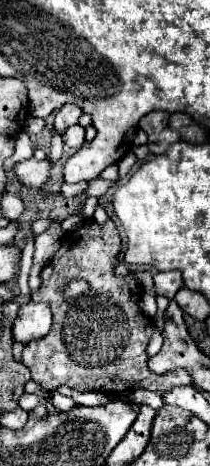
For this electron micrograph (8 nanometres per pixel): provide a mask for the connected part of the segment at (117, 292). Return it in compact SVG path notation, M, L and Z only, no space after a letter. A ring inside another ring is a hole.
M89 219L79 229L63 235L59 251L47 267L43 267L43 285L31 295L31 299L49 303L53 311L53 327L43 339L27 343L21 357L31 369L31 379L43 393L55 393L61 385L67 385L71 389L87 387L89 391L123 397L135 389L167 391L177 385L191 385L191 377L183 369L163 375L149 371L145 349L155 325L139 311L143 289L137 283L135 273L127 273L125 277L115 275L119 249L121 239L115 223L111 219L105 223ZM71 279L85 279L89 283L85 295L65 299L63 289Z

